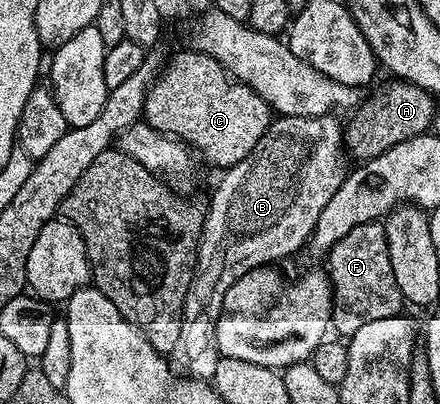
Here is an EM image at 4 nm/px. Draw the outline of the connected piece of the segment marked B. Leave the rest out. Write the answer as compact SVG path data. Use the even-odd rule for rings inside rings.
M282 115L274 118L269 124L267 133L239 161L228 168L221 179L221 184L213 191L213 200L207 203L205 224L201 227L201 239L197 243L197 265L193 269L193 280L185 298L185 308L181 310L181 328L179 341L171 352L171 363L177 367L182 376L194 379L212 380L215 365L218 361L217 322L223 305L223 297L239 277L243 277L255 267L276 264L276 259L285 259L297 250L304 248L315 229L315 221L319 221L319 213L331 197L335 197L335 189L343 185L347 174L341 168L342 124L336 123L333 115L319 117L291 117Z

